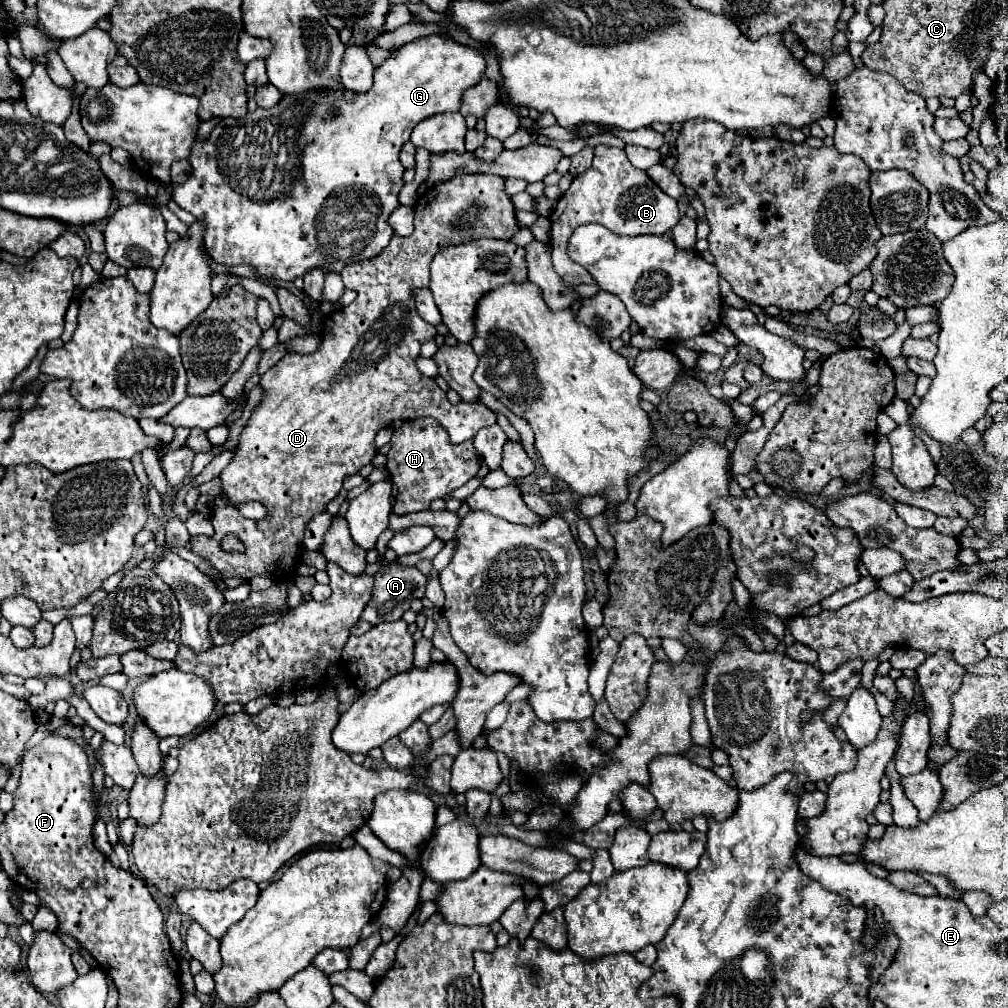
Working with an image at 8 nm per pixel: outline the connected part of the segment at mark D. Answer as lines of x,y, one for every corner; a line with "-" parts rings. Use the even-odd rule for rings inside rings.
458,174
444,184
428,188
420,196
420,200
416,202
414,232
410,236
394,236
390,244
380,252
380,256
374,256
368,262
348,264
348,268
344,268
340,276
346,288
358,292
356,300
346,308
334,310
326,318
326,334
316,352
286,354
266,374
260,376
260,388
264,396
252,410
246,426
242,428
230,464
220,474
222,492
228,498
228,506
212,508
210,522
214,526
214,536
192,536
192,552
212,564
222,578
236,576
250,580
260,574
270,574
274,578
288,576
300,564
300,544
306,524
316,514
322,514
328,502
340,494
346,476
356,474
362,466
372,462
376,454
374,434
380,428
386,428
396,420
432,416
446,428
452,444
460,444
474,438
480,428
492,426
496,422
492,410
488,410
482,403
450,404
446,392
438,388
434,378
426,378
416,368
414,358
420,356
420,346
436,336
436,328
424,322
416,312
412,288
428,288
430,262
442,246
462,244
478,238
510,240
516,230
518,224
514,216
514,204
504,192
502,176
-
252,500
264,504
268,510
268,516
260,522
244,518
238,510
240,504
-
226,534
236,534
246,546
246,552
224,552
220,548
220,540

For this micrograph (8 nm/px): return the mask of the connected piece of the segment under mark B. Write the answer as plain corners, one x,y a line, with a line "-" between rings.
596,146
592,166
576,176
566,190
566,194
558,200
556,210
550,216
552,222
552,266
560,278
568,284
596,284
590,274
584,274
582,266
572,262
566,254
570,234
590,222
598,222
620,236
640,236
640,234
666,234
680,220
678,204
674,198
666,196
644,170
632,168
622,148

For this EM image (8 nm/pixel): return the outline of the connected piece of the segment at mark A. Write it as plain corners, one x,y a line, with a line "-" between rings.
384,564
376,574
374,574
374,590
372,590
372,598
366,604
362,618
366,622
370,622
372,626
382,624
382,622
394,622
400,620
402,614
410,608
410,602
416,598
424,596
426,590
426,582
428,578
416,568
416,566
400,566
400,564

